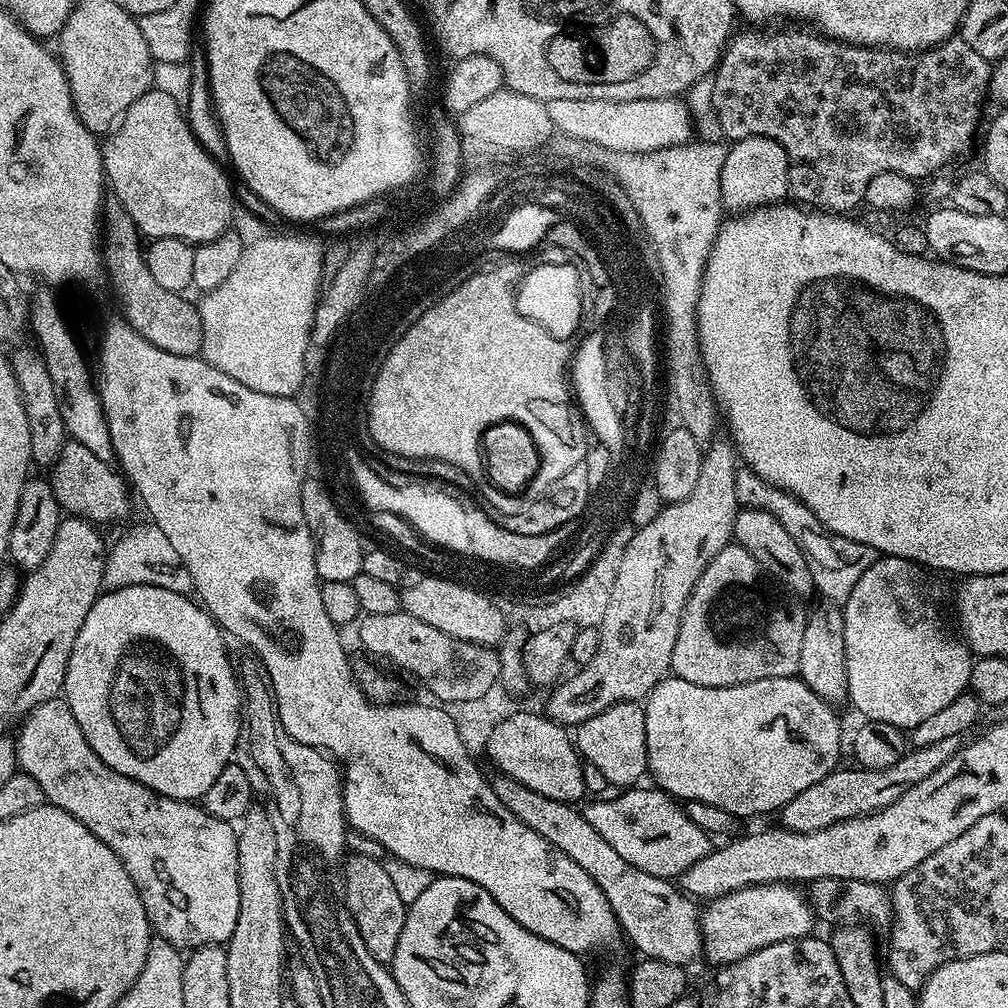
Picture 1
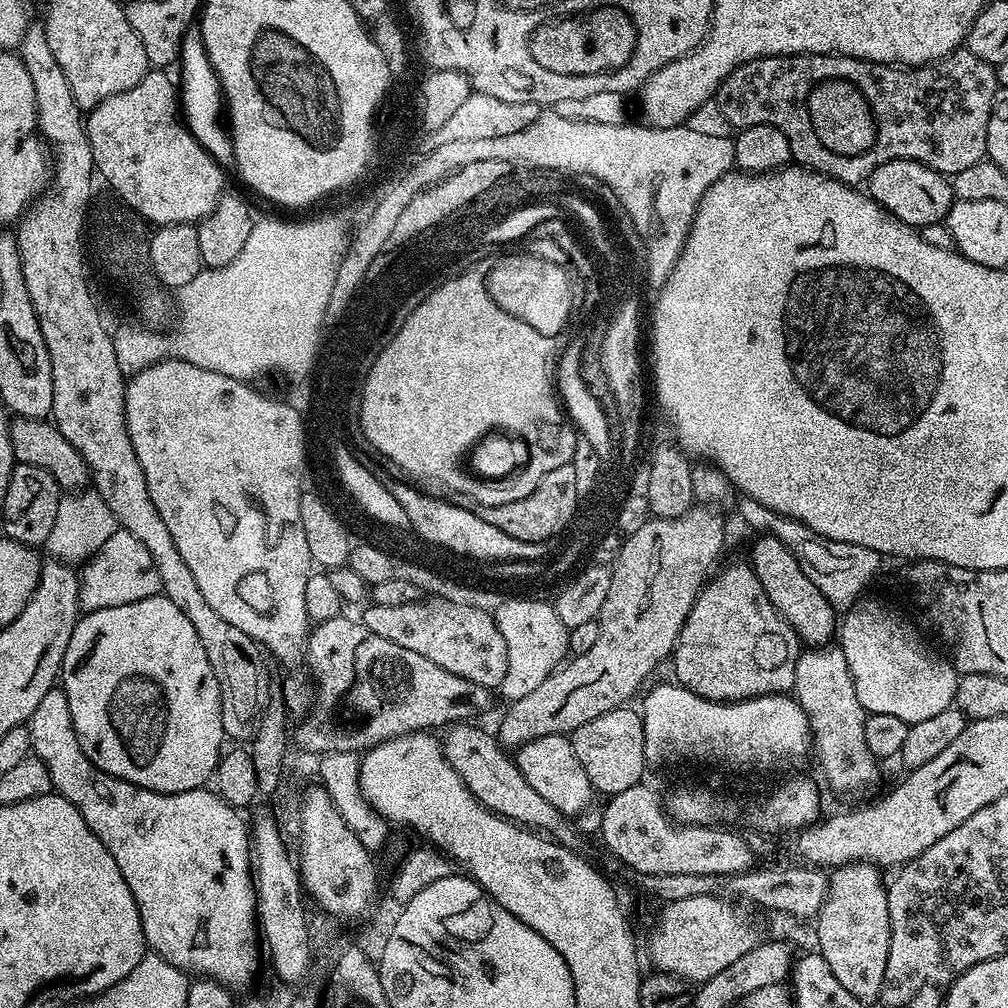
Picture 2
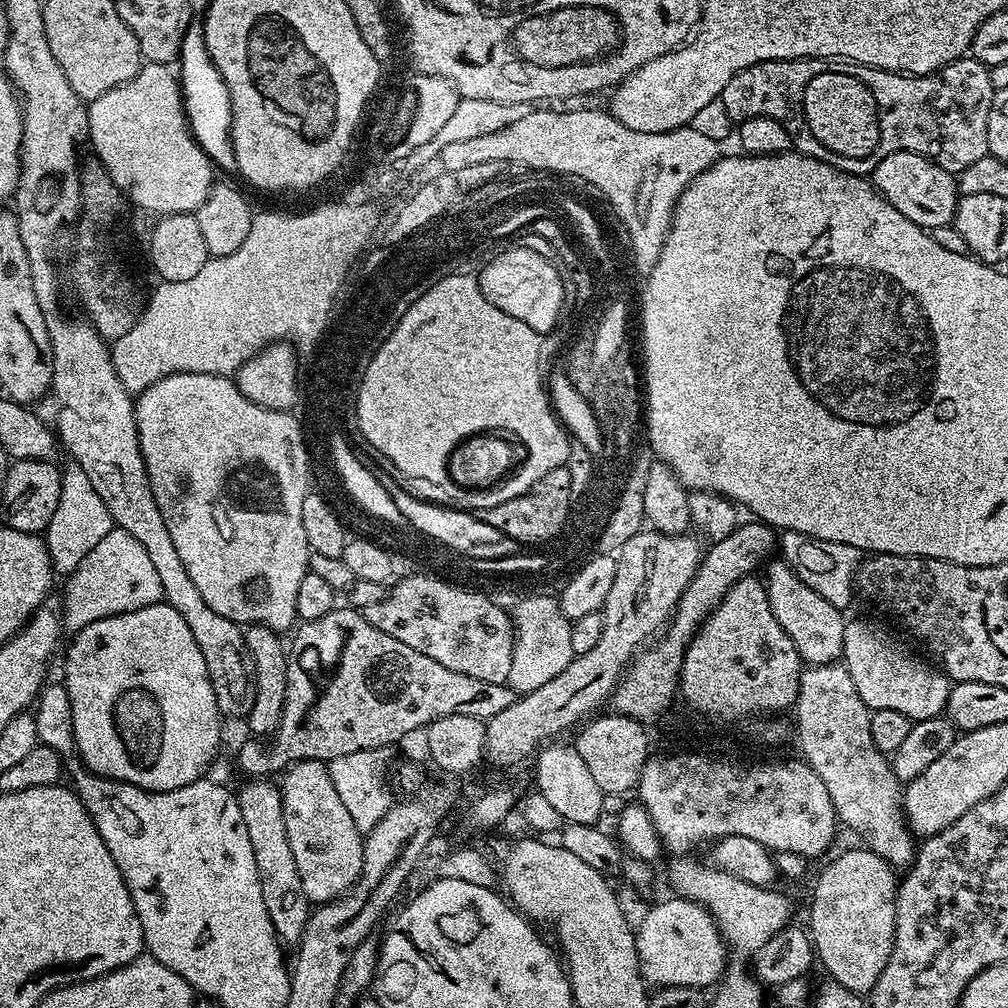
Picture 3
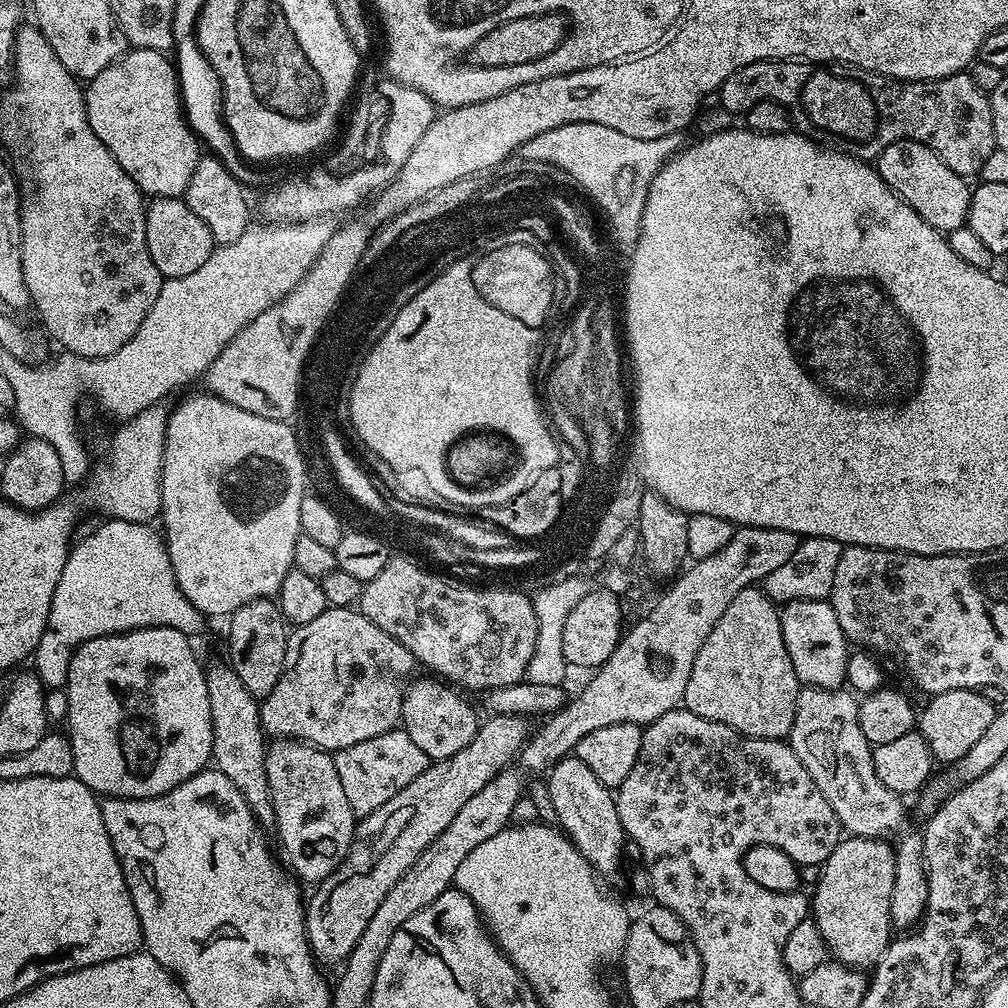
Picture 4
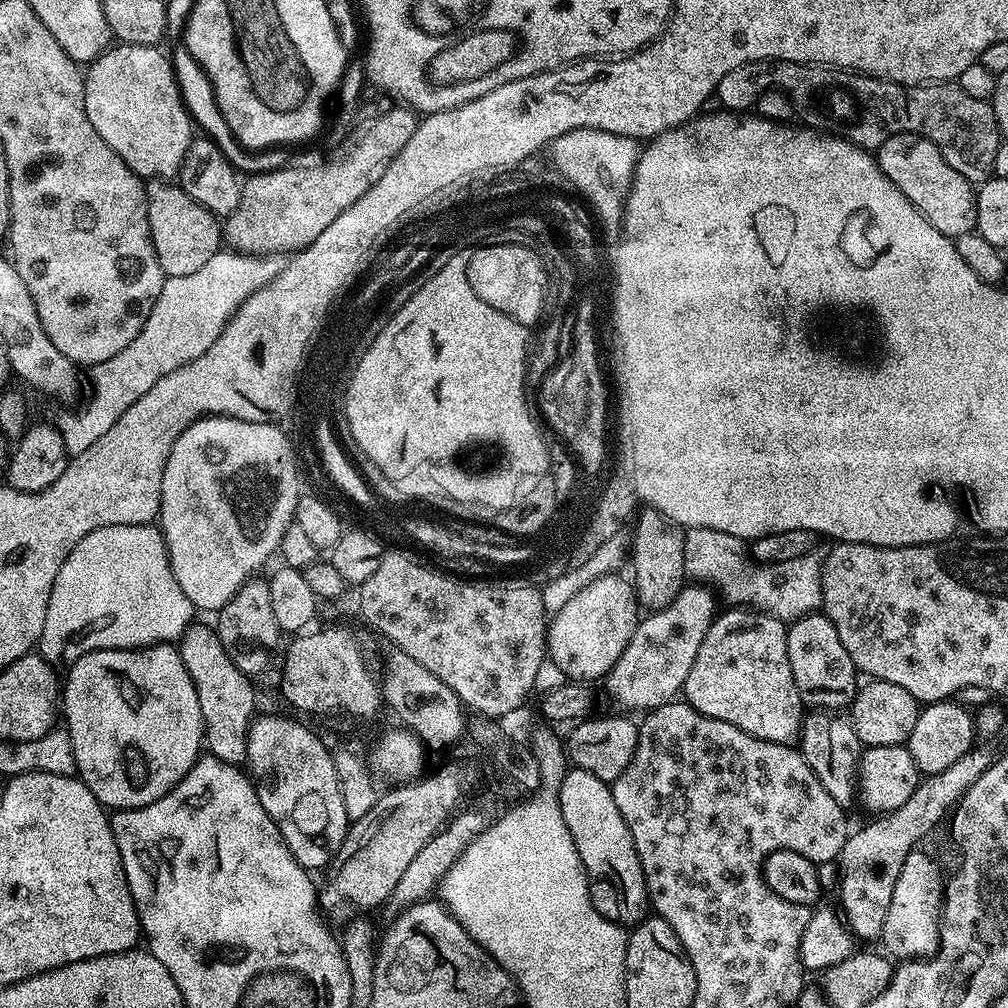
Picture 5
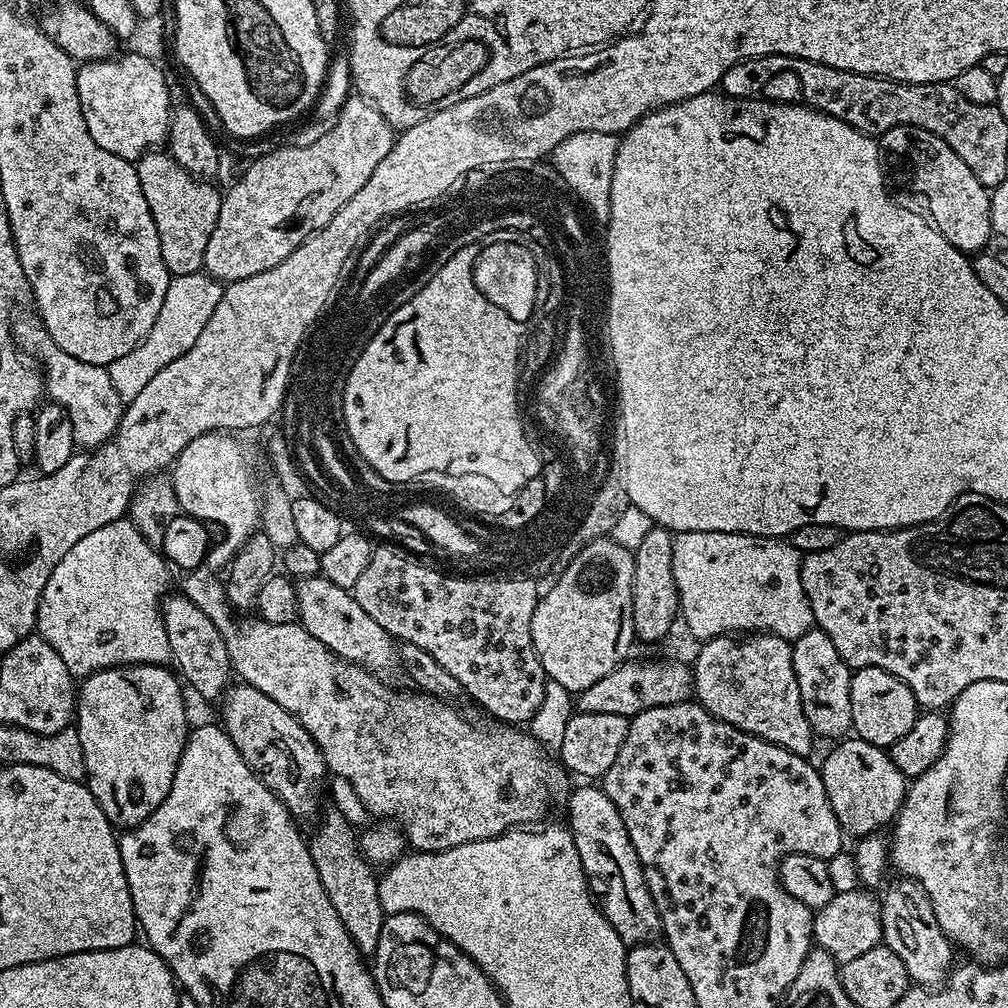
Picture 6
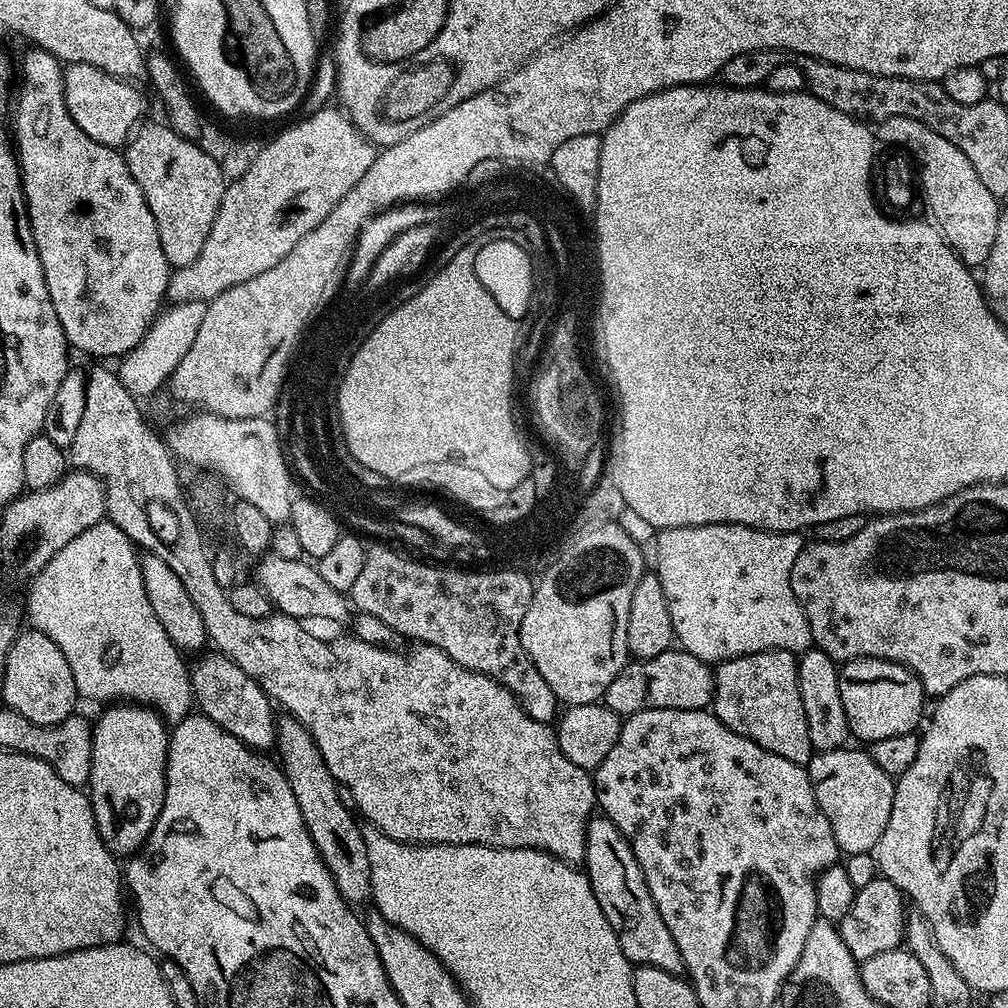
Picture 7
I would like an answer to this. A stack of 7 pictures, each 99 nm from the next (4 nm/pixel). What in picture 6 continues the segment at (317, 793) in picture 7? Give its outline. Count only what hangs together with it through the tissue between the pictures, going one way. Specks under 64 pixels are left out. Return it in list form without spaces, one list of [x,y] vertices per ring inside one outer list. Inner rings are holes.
[[[328,810],[322,816],[319,817],[320,825],[317,826],[316,833],[310,836],[308,845],[314,866],[318,870],[318,878],[322,878],[322,886],[334,910],[338,910],[338,918],[342,918],[342,926],[346,926],[346,934],[356,943],[361,956],[375,957],[386,915],[382,910],[382,898],[378,898],[380,881],[377,873],[372,873],[375,872],[373,865],[365,860],[364,853],[360,850],[357,829],[335,810]]]

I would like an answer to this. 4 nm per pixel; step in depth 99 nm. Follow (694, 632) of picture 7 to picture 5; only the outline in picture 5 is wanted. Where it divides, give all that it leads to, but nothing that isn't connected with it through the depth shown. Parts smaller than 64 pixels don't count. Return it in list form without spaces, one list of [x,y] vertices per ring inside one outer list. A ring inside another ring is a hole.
[[[689,528],[684,534],[684,570],[693,581],[709,589],[720,588],[725,605],[739,606],[745,610],[763,612],[765,616],[777,616],[779,620],[791,622],[811,616],[821,607],[819,555],[760,563],[753,557],[745,541],[734,538],[734,534],[722,534],[722,530]]]

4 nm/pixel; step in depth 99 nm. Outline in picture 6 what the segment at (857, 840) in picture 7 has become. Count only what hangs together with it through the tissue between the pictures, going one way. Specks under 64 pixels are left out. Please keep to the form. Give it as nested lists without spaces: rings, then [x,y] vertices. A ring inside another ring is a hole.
[[[844,738],[833,748],[836,749],[825,758],[824,764],[819,765],[819,769],[822,782],[826,786],[826,798],[838,818],[840,829],[852,838],[871,836],[887,829],[895,821],[900,807],[904,805],[906,777],[898,770],[898,766],[894,766],[887,751],[876,744],[859,738]]]

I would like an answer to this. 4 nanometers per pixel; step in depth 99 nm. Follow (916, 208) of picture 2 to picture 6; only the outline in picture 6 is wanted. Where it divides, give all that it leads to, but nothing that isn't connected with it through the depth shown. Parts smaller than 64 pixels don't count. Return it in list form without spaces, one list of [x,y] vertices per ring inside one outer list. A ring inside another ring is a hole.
[[[898,126],[894,130],[886,130],[878,138],[878,143],[885,153],[893,152],[896,156],[905,156],[912,167],[912,184],[920,191],[924,204],[928,207],[927,219],[933,228],[937,228],[960,252],[979,254],[989,247],[988,239],[993,239],[992,223],[990,222],[990,202],[992,197],[989,189],[974,178],[970,166],[938,138],[938,134],[930,134],[930,130],[922,130],[914,126]]]

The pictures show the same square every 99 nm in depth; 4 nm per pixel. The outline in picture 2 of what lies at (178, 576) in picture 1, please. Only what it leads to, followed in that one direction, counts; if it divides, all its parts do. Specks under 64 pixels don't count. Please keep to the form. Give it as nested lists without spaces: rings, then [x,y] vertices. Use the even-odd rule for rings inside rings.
[[[118,530],[87,561],[82,568],[80,607],[93,612],[110,606],[126,606],[126,602],[138,602],[142,598],[161,595],[162,589],[154,558],[134,534]]]

